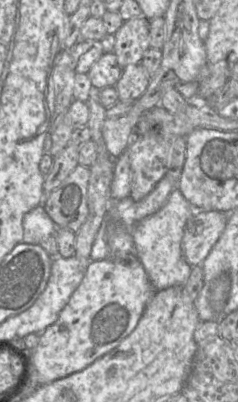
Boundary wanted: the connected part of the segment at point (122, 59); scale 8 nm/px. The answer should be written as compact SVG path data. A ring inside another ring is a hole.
M144 16L134 17L123 23L114 33L113 53L122 68L139 64L149 45L149 19Z

